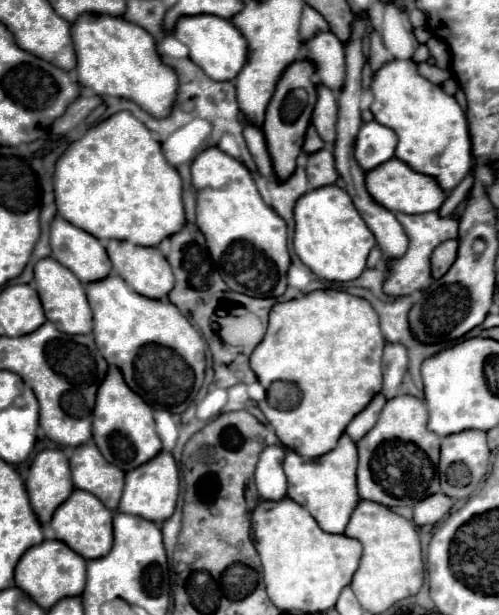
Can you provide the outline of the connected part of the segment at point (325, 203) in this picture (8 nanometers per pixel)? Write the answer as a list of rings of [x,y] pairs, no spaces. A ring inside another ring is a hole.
[[[326,185],[308,191],[294,207],[294,221],[294,251],[320,279],[346,283],[366,269],[366,257],[376,245],[376,239],[344,189],[338,185]]]

